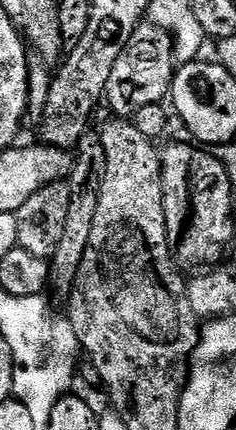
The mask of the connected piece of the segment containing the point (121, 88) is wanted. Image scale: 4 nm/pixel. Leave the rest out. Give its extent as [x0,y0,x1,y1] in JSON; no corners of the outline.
[105,20,175,119]

